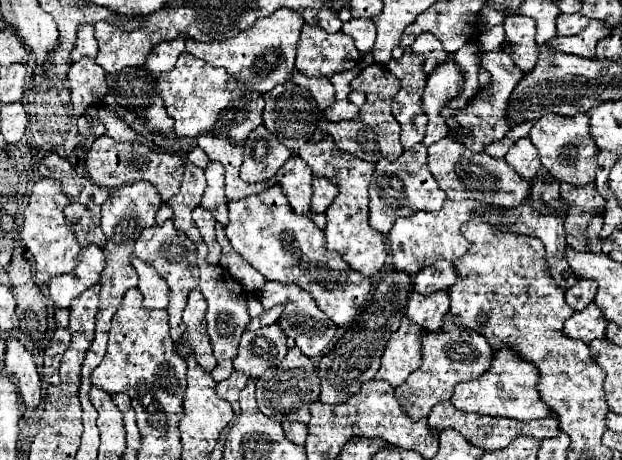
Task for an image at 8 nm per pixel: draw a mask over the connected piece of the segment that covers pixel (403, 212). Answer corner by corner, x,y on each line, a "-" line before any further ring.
423,143
403,151
397,161
381,159
375,165
375,173
369,187
369,225
387,235
397,217
409,217
417,211
437,211
445,201
445,193
439,189
435,177
427,169
427,147

